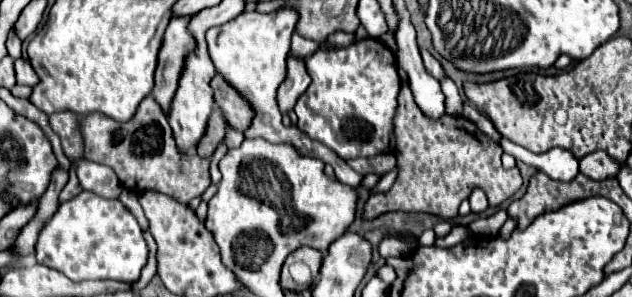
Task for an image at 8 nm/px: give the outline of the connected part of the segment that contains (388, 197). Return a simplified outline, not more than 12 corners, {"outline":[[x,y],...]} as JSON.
{"outline":[[402,85],[400,173],[364,207],[458,215],[474,185],[492,207],[522,187],[502,147],[464,117],[430,121]]}

